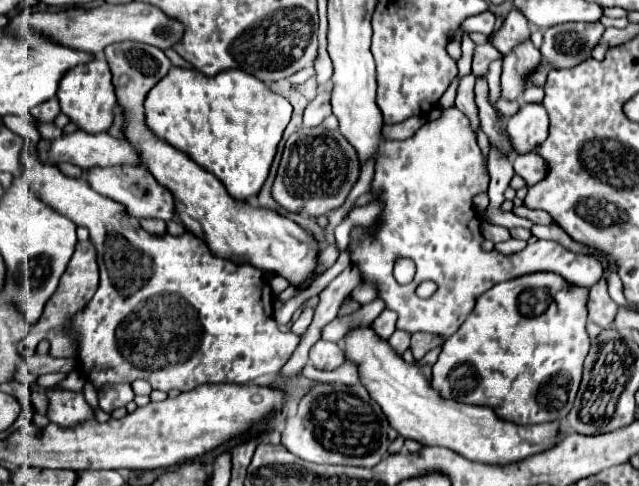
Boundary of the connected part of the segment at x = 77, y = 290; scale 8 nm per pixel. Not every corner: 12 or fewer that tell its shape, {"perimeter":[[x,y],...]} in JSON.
{"perimeter":[[79,241],[23,355],[49,341],[53,357],[75,357],[67,325],[99,285],[97,251]]}

